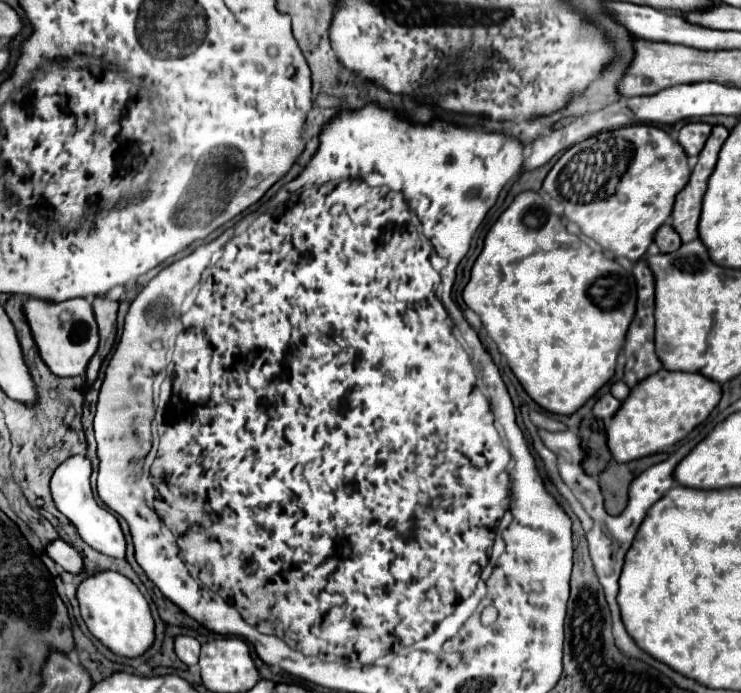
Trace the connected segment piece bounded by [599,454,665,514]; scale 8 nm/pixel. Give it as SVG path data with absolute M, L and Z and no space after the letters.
M655 454L655 456L641 458L641 460L627 462L627 464L619 464L619 462L611 460L599 480L601 492L605 496L605 510L609 514L621 514L629 500L627 492L629 492L631 480L635 476L639 476L639 472L647 470L649 466L653 466L661 460L665 460L665 454Z

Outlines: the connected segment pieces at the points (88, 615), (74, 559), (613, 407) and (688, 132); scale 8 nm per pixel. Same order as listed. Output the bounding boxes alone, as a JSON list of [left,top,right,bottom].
[[77,572,155,658],[47,540,85,574],[593,394,621,420],[679,122,711,156]]

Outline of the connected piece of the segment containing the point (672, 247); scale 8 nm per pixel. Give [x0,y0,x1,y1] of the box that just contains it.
[655,224,681,254]

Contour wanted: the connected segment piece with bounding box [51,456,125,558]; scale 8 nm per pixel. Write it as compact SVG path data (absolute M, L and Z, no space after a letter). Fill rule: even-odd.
M73 456L69 460L63 462L63 466L59 466L51 478L51 494L55 500L55 506L77 526L79 536L97 552L105 554L105 556L113 556L113 558L125 558L125 536L121 532L121 526L117 522L117 518L101 508L93 496L89 478L91 478L93 466L91 460L87 456Z

